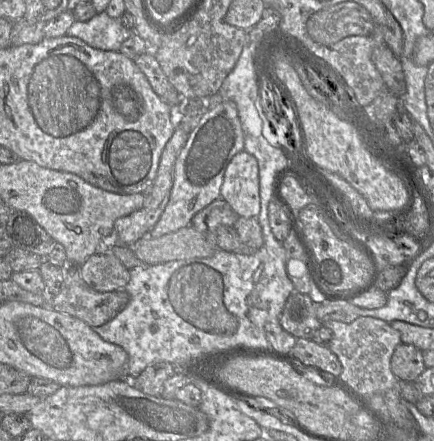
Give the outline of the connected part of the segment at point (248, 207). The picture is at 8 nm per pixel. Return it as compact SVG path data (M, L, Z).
M241 151L231 159L224 173L220 198L225 200L239 217L251 218L259 215L259 168L253 155Z

